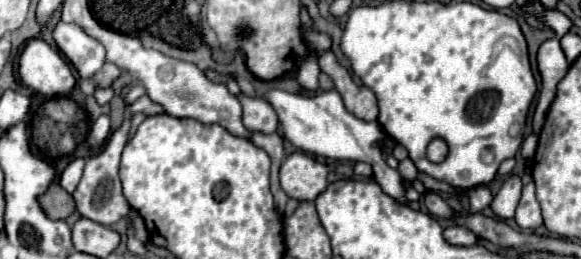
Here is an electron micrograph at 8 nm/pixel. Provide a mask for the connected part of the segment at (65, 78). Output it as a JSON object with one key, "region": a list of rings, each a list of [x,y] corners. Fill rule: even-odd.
{"region":[[[29,40],[19,58],[19,76],[25,86],[41,94],[69,94],[75,86],[75,76],[69,64],[47,42]]]}

